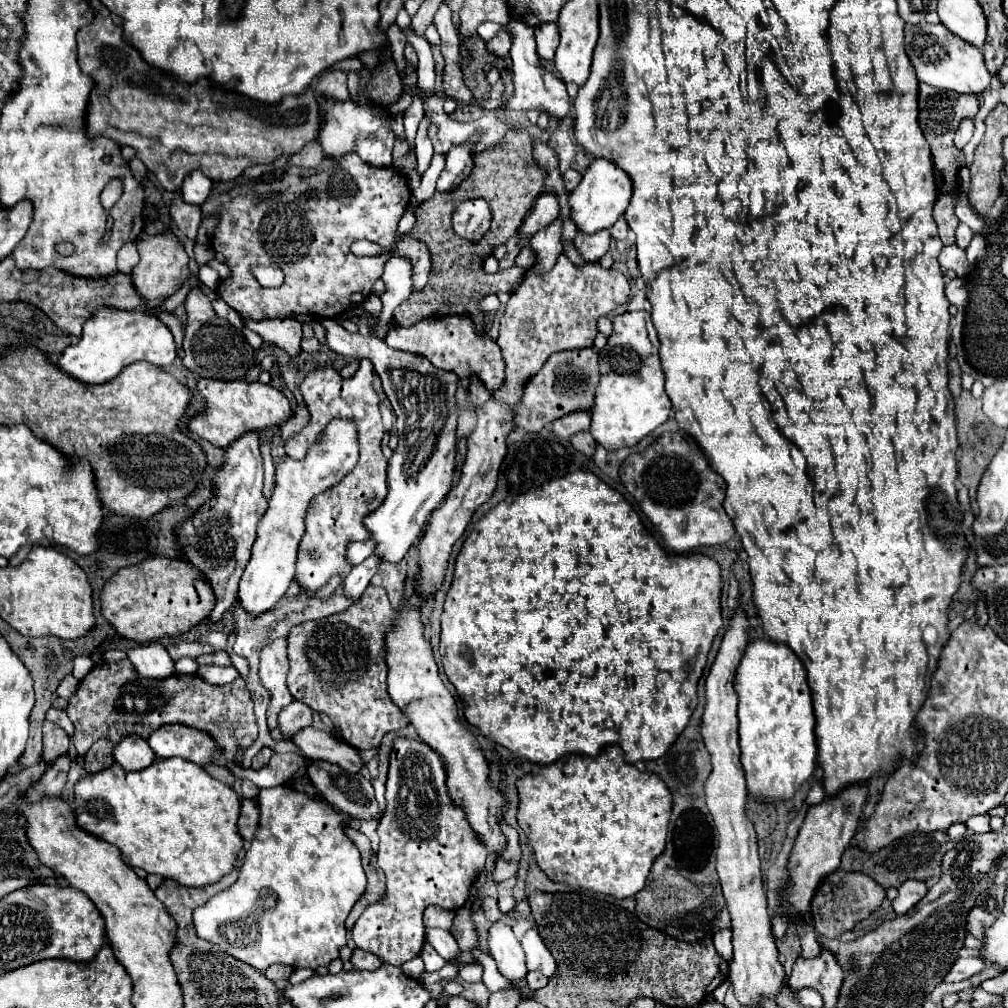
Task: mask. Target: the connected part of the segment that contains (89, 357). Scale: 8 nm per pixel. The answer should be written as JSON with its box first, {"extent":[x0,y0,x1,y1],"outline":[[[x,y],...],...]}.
{"extent":[57,308,175,384],"outline":[[[101,308],[97,310],[83,326],[79,344],[67,346],[57,362],[61,370],[73,378],[89,384],[101,384],[115,378],[125,366],[147,360],[155,366],[169,366],[175,360],[175,342],[169,328],[153,314],[135,312],[135,310],[115,310]]]}

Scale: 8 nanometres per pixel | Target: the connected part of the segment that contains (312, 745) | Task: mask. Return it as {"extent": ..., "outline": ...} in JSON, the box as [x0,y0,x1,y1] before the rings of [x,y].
{"extent":[293,726,363,772],"outline":[[[313,726],[301,730],[293,736],[293,742],[305,752],[311,760],[327,760],[331,764],[339,764],[347,772],[359,772],[363,766],[361,756],[357,750],[343,740],[333,738],[329,732],[315,730]]]}

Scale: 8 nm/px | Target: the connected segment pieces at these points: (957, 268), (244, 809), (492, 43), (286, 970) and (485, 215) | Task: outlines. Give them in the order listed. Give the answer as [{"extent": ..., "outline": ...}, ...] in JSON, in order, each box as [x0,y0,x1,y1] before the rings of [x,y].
[{"extent":[939,246,971,278],"outline":[[[945,246],[943,250],[941,250],[941,254],[939,254],[939,264],[941,264],[941,268],[943,270],[953,270],[959,278],[963,278],[969,270],[971,270],[971,266],[969,266],[969,262],[967,262],[967,258],[965,258],[965,250],[961,250],[959,246]]]},{"extent":[239,798,259,844],"outline":[[[245,798],[241,804],[241,816],[239,816],[239,832],[241,832],[239,836],[243,838],[245,844],[253,840],[257,826],[259,826],[259,806],[253,800]]]},{"extent":[487,30,511,58],"outline":[[[499,30],[499,32],[487,42],[489,54],[499,56],[499,58],[509,58],[509,48],[511,48],[511,37],[505,30]]]},{"extent":[265,964,293,982],"outline":[[[273,964],[273,966],[269,966],[269,968],[265,970],[265,976],[267,976],[269,980],[277,982],[277,980],[287,980],[291,972],[293,972],[291,966],[285,966],[285,964]]]},{"extent":[453,198,491,242],"outline":[[[483,198],[465,200],[453,212],[453,230],[457,236],[479,242],[491,224],[491,210]]]}]

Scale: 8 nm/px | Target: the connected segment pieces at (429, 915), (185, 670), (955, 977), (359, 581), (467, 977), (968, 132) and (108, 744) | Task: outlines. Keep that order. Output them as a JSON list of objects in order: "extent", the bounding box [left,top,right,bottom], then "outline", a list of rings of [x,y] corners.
[{"extent":[423,906,455,930],"outline":[[[429,906],[423,914],[425,928],[445,928],[445,930],[449,930],[451,924],[453,924],[453,918],[455,918],[453,910],[445,910],[445,908],[439,908],[439,906]]]},{"extent":[175,656,199,674],"outline":[[[183,656],[183,658],[179,658],[179,660],[175,662],[175,668],[177,668],[179,674],[195,674],[197,668],[199,668],[199,664],[197,664],[195,658]]]},{"extent":[943,956,983,982],"outline":[[[967,956],[967,958],[957,958],[953,962],[953,966],[949,968],[949,972],[945,974],[943,982],[959,982],[959,980],[965,980],[977,972],[983,970],[983,962],[979,958],[973,958],[973,956]]]},{"extent":[343,556,377,602],"outline":[[[369,556],[365,558],[359,566],[353,566],[353,570],[347,574],[345,582],[343,582],[343,590],[345,590],[345,596],[349,596],[353,602],[357,602],[363,594],[363,590],[367,588],[367,584],[371,582],[373,574],[377,572],[377,558]]]},{"extent":[459,964,483,983],"outline":[[[479,964],[459,966],[459,978],[466,982],[475,983],[481,981],[481,974],[483,974],[483,966],[479,966]]]},{"extent":[953,120,973,148],"outline":[[[965,120],[965,122],[961,122],[961,126],[959,126],[957,134],[955,134],[955,142],[953,144],[957,148],[963,148],[971,140],[971,136],[973,136],[973,120]]]},{"extent":[83,738,115,774],"outline":[[[101,738],[101,742],[95,742],[85,754],[85,764],[83,764],[85,770],[89,774],[95,774],[95,772],[105,770],[105,766],[113,766],[115,764],[113,748],[115,744],[109,738]]]}]

